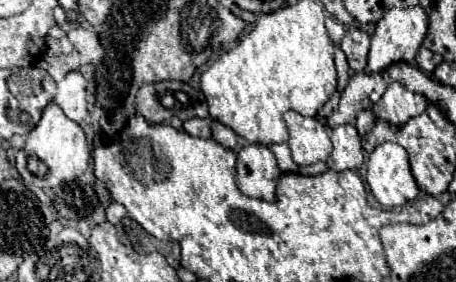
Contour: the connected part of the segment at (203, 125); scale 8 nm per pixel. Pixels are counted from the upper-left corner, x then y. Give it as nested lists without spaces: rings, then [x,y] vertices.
[[[193,118],[193,120],[185,120],[183,122],[183,130],[191,136],[199,136],[199,138],[209,138],[211,136],[211,118]]]

